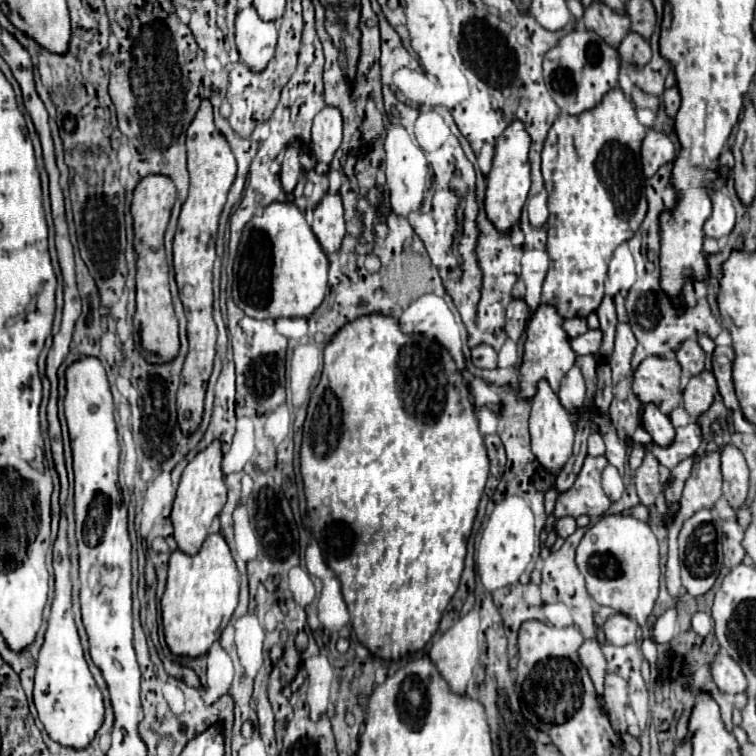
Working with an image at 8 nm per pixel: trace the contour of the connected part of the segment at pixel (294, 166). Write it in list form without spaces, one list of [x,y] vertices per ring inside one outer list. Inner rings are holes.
[[[289,145],[287,151],[285,151],[285,155],[283,155],[279,177],[281,177],[281,185],[283,185],[283,189],[287,193],[291,193],[295,189],[297,179],[303,173],[303,167],[299,163],[299,155],[301,155],[301,149],[295,147],[295,145]]]

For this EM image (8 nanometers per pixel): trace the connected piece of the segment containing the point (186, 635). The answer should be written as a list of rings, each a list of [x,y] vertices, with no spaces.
[[[219,533],[207,535],[203,547],[195,555],[173,551],[169,559],[167,589],[161,597],[165,641],[175,655],[199,657],[209,651],[213,641],[219,639],[237,607],[239,597],[239,571],[231,557],[225,537]]]

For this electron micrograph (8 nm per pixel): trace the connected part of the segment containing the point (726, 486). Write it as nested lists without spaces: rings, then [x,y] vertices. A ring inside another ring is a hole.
[[[725,443],[721,449],[721,469],[723,469],[723,497],[731,507],[739,509],[745,505],[749,489],[749,469],[743,453],[735,445]]]

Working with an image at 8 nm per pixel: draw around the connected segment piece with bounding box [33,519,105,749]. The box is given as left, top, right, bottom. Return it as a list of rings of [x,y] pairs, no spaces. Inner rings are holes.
[[[67,519],[59,521],[59,535],[53,547],[53,569],[55,569],[55,599],[51,603],[51,615],[49,615],[49,627],[45,631],[45,641],[41,645],[39,657],[36,661],[34,676],[33,701],[39,719],[45,725],[45,731],[49,731],[49,737],[57,741],[63,747],[83,749],[87,743],[91,743],[91,733],[97,731],[103,725],[105,717],[105,705],[103,695],[87,667],[87,661],[83,657],[83,647],[77,635],[77,627],[73,621],[71,611],[71,579],[70,553],[67,545]],[[77,727],[85,729],[87,733],[83,739],[75,737]]]

